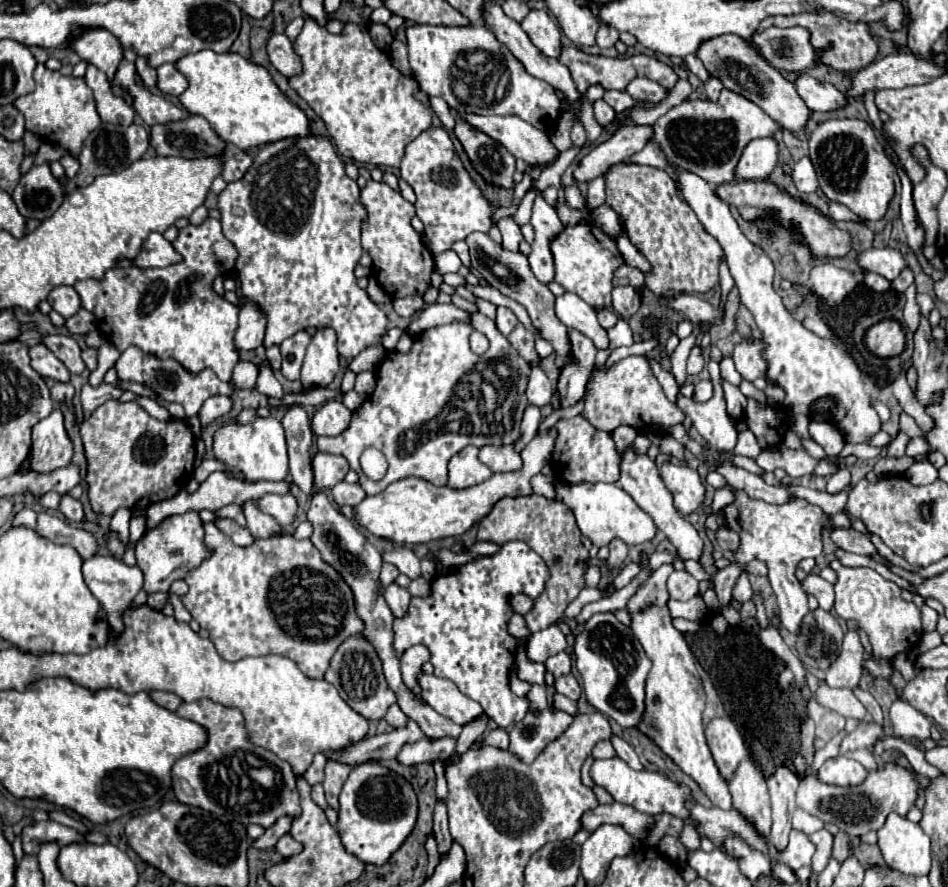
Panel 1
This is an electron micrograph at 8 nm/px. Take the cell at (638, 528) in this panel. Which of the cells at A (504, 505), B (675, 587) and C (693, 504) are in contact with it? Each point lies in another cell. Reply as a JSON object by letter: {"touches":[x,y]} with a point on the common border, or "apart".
{"A":{"touches":[575,520]},"B":"apart","C":"apart"}

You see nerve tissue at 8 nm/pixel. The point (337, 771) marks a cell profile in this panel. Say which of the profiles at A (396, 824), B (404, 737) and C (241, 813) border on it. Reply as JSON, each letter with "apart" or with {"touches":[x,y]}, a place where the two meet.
{"A":{"touches":[342,787]},"B":{"touches":[340,761]},"C":"apart"}

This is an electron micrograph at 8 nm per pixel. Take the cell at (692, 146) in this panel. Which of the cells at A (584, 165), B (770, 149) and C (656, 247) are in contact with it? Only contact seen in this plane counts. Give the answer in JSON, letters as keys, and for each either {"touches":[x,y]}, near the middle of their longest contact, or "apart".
{"A":{"touches":[643,146]},"B":{"touches":[744,147]},"C":{"touches":[651,166]}}

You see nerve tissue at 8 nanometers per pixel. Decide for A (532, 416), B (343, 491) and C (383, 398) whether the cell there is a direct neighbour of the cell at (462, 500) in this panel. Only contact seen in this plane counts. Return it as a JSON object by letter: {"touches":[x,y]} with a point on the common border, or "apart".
{"A":{"touches":[529,442]},"B":{"touches":[360,501]},"C":{"touches":[406,477]}}

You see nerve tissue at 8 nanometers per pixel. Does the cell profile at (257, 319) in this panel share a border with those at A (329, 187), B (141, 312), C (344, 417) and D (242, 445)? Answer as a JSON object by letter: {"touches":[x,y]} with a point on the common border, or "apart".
{"A":{"touches":[264,314]},"B":{"touches":[236,331]},"C":"apart","D":"apart"}

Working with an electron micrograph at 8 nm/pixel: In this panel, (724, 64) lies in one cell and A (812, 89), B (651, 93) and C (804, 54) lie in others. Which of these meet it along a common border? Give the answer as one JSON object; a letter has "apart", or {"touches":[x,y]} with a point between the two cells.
{"A":{"touches":[801,98]},"B":"apart","C":{"touches":[765,58]}}

